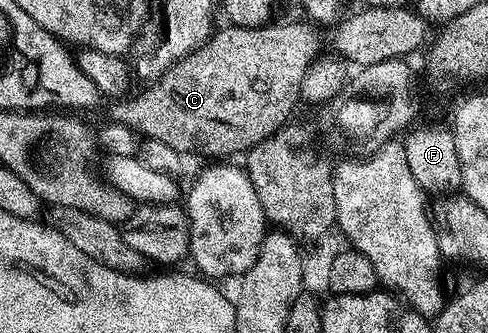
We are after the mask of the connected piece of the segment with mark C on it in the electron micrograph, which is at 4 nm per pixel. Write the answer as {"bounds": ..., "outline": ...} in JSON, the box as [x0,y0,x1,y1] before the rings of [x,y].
{"bounds":[110,20,319,160],"outline":[[[306,20],[302,22],[276,22],[271,21],[267,25],[258,27],[238,27],[231,24],[224,25],[221,28],[215,29],[209,41],[200,49],[194,50],[193,53],[181,61],[174,63],[169,70],[161,75],[162,80],[155,84],[151,90],[143,92],[139,98],[127,97],[123,100],[118,100],[114,107],[111,108],[110,114],[115,123],[126,125],[138,131],[141,135],[147,134],[146,138],[155,142],[163,142],[168,144],[168,148],[176,148],[184,156],[191,156],[190,154],[207,154],[210,160],[222,160],[227,156],[234,156],[230,154],[241,155],[243,152],[248,152],[256,144],[260,144],[268,136],[272,136],[276,131],[281,130],[283,126],[291,121],[290,113],[297,108],[298,102],[302,98],[302,81],[308,72],[308,68],[313,64],[315,58],[319,55],[318,38],[313,34],[311,23]]]}

